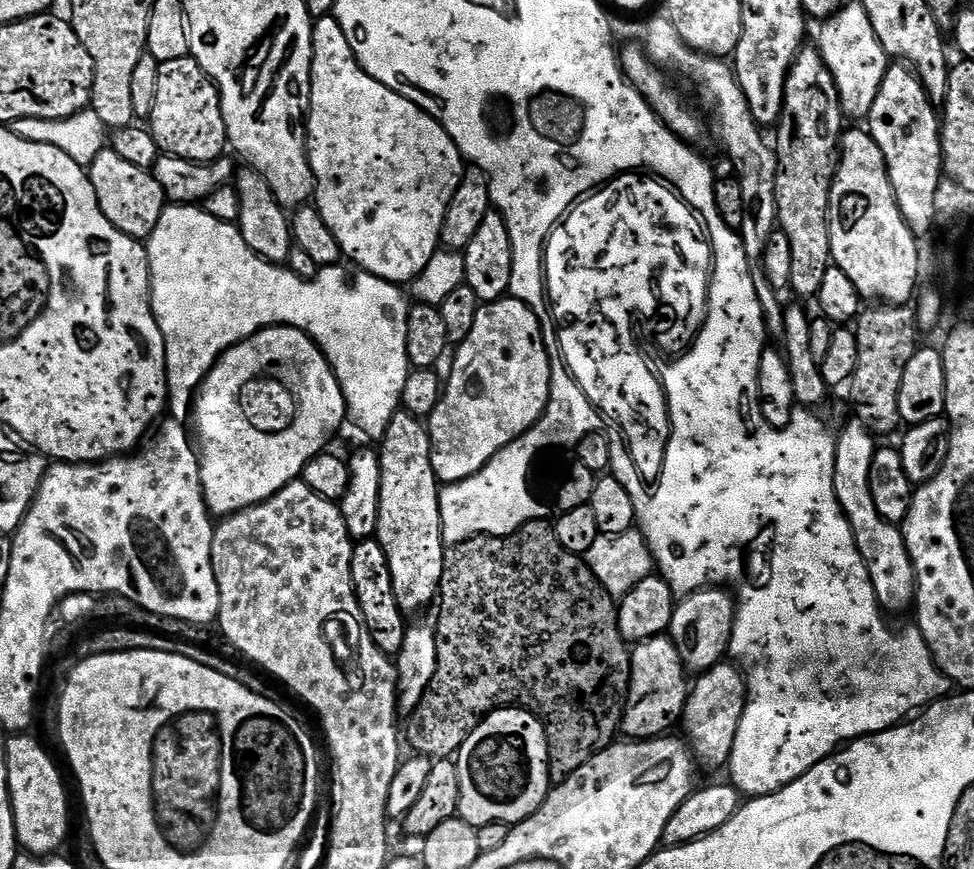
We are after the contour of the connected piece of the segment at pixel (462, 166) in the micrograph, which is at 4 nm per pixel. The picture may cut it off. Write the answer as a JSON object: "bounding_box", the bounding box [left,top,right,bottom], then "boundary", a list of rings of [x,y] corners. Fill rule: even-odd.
{"bounding_box":[306,14,466,286],"boundary":[[[329,14],[319,17],[312,25],[312,93],[310,94],[310,106],[306,113],[306,131],[308,134],[308,161],[312,167],[312,173],[316,179],[316,191],[314,193],[314,207],[322,214],[322,222],[330,226],[330,234],[338,238],[338,246],[345,257],[353,260],[355,267],[362,272],[368,272],[371,276],[382,278],[386,282],[397,286],[411,285],[412,280],[422,270],[426,270],[426,262],[441,247],[440,235],[442,234],[442,222],[446,218],[446,210],[454,198],[454,190],[458,190],[460,179],[466,171],[466,161],[461,156],[458,146],[446,134],[446,130],[430,114],[426,114],[414,102],[402,98],[402,94],[394,94],[382,82],[370,78],[366,70],[361,66],[350,50],[350,42],[346,42],[346,34],[342,34],[342,26],[338,26],[335,15]]]}

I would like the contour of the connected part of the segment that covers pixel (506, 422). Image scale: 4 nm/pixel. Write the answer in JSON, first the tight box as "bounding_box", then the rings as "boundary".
{"bounding_box":[426,298,552,485],"boundary":[[[505,298],[495,300],[492,304],[481,304],[478,310],[478,318],[474,318],[474,330],[470,330],[470,334],[466,334],[466,338],[461,344],[455,345],[456,357],[452,360],[452,369],[449,370],[448,376],[446,372],[446,383],[443,385],[440,401],[438,406],[434,406],[432,415],[426,420],[430,442],[432,443],[434,474],[441,485],[456,484],[460,480],[470,479],[471,476],[478,474],[503,447],[514,442],[519,436],[526,434],[542,419],[550,398],[550,382],[552,381],[552,356],[550,351],[548,352],[548,344],[544,340],[547,340],[546,333],[542,330],[540,320],[534,314],[534,310],[530,310],[530,306],[526,306],[521,300]]]}

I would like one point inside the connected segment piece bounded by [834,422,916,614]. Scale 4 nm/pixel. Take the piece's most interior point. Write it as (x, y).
(882, 545)

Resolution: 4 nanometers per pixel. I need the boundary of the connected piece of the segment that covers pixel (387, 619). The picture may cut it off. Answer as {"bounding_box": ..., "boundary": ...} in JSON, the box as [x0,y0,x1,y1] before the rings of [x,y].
{"bounding_box":[350,540,408,658],"boundary":[[[362,540],[353,547],[350,578],[370,638],[385,656],[395,658],[402,650],[402,642],[406,638],[408,628],[406,623],[404,624],[405,613],[401,612],[398,606],[398,598],[394,598],[394,582],[390,578],[390,566],[386,562],[386,550],[382,550],[379,540]]]}

